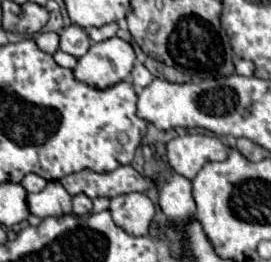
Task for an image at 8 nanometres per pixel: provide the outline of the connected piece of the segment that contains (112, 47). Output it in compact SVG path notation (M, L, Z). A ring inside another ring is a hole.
M110 37L100 43L92 43L88 53L78 59L74 75L92 87L106 89L118 81L124 81L134 67L136 53L132 45L120 37Z

